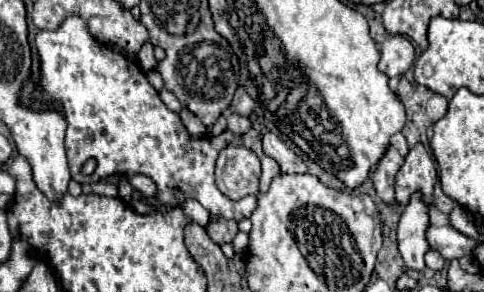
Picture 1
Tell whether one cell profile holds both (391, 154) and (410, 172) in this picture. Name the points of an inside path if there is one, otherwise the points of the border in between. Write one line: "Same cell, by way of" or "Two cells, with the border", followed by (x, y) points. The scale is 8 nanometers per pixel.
Two cells, with the border (396, 203), (394, 180), (396, 174), (399, 172), (399, 169), (403, 166), (404, 158)

